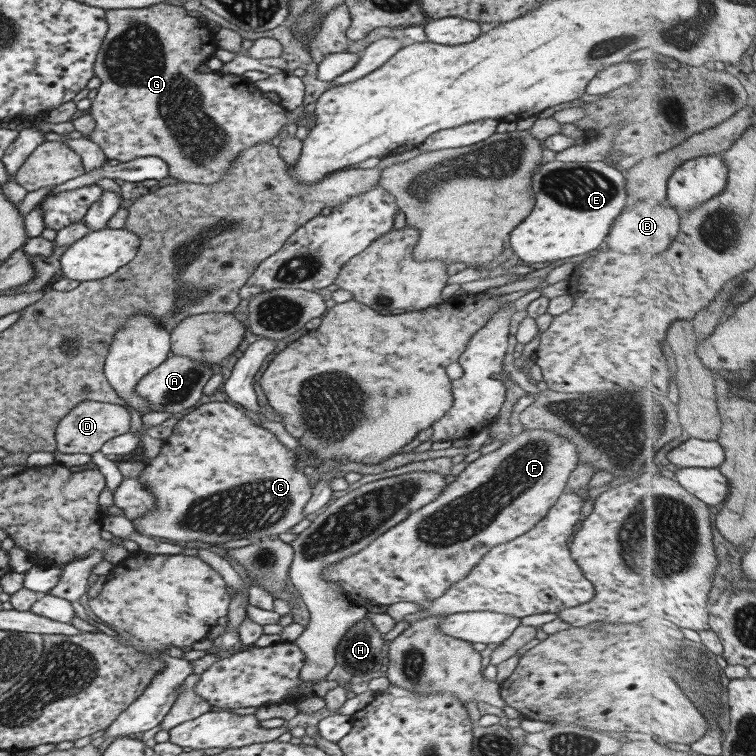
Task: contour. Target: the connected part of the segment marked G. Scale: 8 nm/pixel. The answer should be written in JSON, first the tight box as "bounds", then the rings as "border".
{"bounds":[87,3,287,186],"border":[[[160,3],[147,6],[147,8],[105,10],[104,14],[108,30],[92,66],[94,76],[97,76],[100,80],[100,86],[97,88],[96,96],[90,104],[88,114],[93,118],[94,126],[91,134],[87,134],[87,138],[97,144],[108,159],[117,159],[119,163],[122,163],[142,156],[157,156],[167,164],[167,176],[169,178],[175,178],[175,180],[186,184],[205,184],[205,186],[209,186],[209,184],[215,184],[215,182],[223,180],[223,174],[227,174],[227,170],[229,170],[231,162],[237,158],[237,154],[241,154],[243,150],[247,150],[247,148],[251,148],[259,142],[269,142],[287,124],[287,110],[281,107],[279,103],[275,104],[275,102],[265,98],[264,93],[258,90],[254,83],[251,81],[245,82],[241,75],[221,72],[197,72],[197,68],[205,62],[206,58],[212,56],[218,48],[217,40],[215,40],[216,32],[215,28],[200,22],[194,14],[188,16],[188,12],[183,7]]]}

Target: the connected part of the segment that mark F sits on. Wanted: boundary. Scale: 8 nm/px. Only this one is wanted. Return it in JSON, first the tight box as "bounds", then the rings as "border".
{"bounds":[322,429,578,605],"border":[[[525,429],[517,436],[512,436],[507,439],[502,446],[499,446],[497,450],[489,452],[489,454],[483,454],[483,456],[473,460],[473,462],[467,464],[466,468],[463,468],[462,472],[456,476],[450,484],[444,486],[441,490],[441,495],[430,504],[411,512],[405,521],[399,522],[385,530],[383,534],[379,534],[375,540],[371,540],[365,548],[361,548],[359,552],[351,554],[351,556],[345,556],[341,562],[333,562],[329,564],[327,569],[324,569],[322,578],[330,580],[330,582],[336,582],[338,588],[343,589],[345,597],[355,601],[355,603],[373,602],[377,604],[389,605],[395,604],[395,602],[414,602],[414,603],[428,603],[436,598],[439,598],[445,589],[451,584],[457,582],[461,578],[464,578],[469,570],[485,555],[489,552],[489,549],[495,545],[500,545],[503,542],[513,540],[513,538],[525,533],[525,531],[533,528],[533,525],[537,523],[541,518],[545,517],[545,514],[549,511],[549,508],[558,500],[558,497],[563,493],[564,487],[568,482],[569,476],[573,473],[575,467],[578,466],[578,453],[575,444],[572,444],[569,439],[558,436],[553,431],[545,429]]]}

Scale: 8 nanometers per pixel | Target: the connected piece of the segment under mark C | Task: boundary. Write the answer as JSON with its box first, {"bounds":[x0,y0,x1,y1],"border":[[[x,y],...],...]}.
{"bounds":[131,401,313,544],"border":[[[213,401],[201,404],[183,415],[174,424],[171,434],[162,442],[163,446],[159,450],[159,454],[139,474],[140,478],[138,480],[154,495],[156,508],[151,513],[137,518],[135,521],[131,521],[137,533],[147,537],[159,536],[161,538],[168,538],[173,541],[200,540],[201,542],[217,544],[227,542],[228,540],[241,540],[241,538],[256,540],[261,537],[275,537],[281,534],[281,532],[289,532],[289,528],[295,526],[297,522],[302,520],[301,512],[304,510],[305,504],[309,501],[312,493],[312,489],[307,482],[313,476],[309,469],[305,469],[302,472],[295,470],[295,462],[301,462],[303,460],[299,459],[302,451],[299,449],[288,450],[284,448],[271,432],[264,429],[261,425],[256,425],[256,422],[243,415],[243,412],[238,409],[237,405],[229,401]]]}

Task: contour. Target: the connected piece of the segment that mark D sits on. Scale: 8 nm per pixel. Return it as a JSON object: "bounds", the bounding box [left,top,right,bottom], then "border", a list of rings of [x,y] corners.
{"bounds":[55,400,131,455],"border":[[[86,400],[75,405],[55,426],[55,453],[92,455],[101,449],[107,440],[127,433],[131,424],[131,416],[127,410],[109,402]]]}

